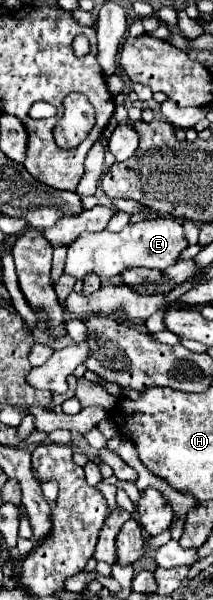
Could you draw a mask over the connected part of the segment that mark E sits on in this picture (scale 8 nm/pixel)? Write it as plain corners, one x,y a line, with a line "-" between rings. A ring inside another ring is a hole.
159,216
155,220
141,220
137,224
129,224
123,232
85,232
77,240
73,240
67,248
67,260
63,274
73,276
75,280
85,280
89,274
99,276
101,280
111,280
121,276
127,268
155,268
165,270
175,264
179,252
187,246
183,238
183,226
175,218

